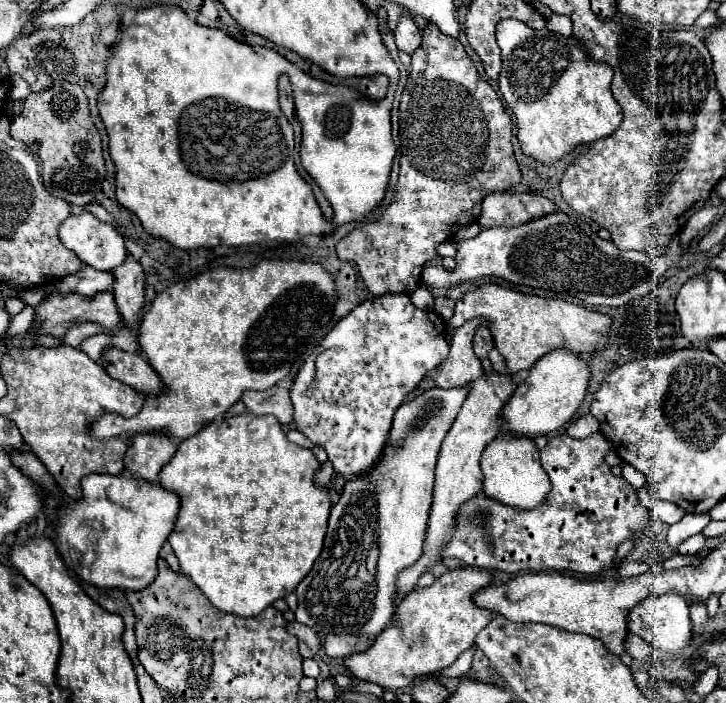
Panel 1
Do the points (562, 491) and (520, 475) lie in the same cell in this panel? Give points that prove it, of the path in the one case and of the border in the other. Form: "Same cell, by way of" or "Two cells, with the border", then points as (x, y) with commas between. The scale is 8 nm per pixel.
Two cells, with the border (533, 510), (545, 502), (552, 490), (551, 481), (548, 474), (543, 470), (540, 461), (540, 453)

